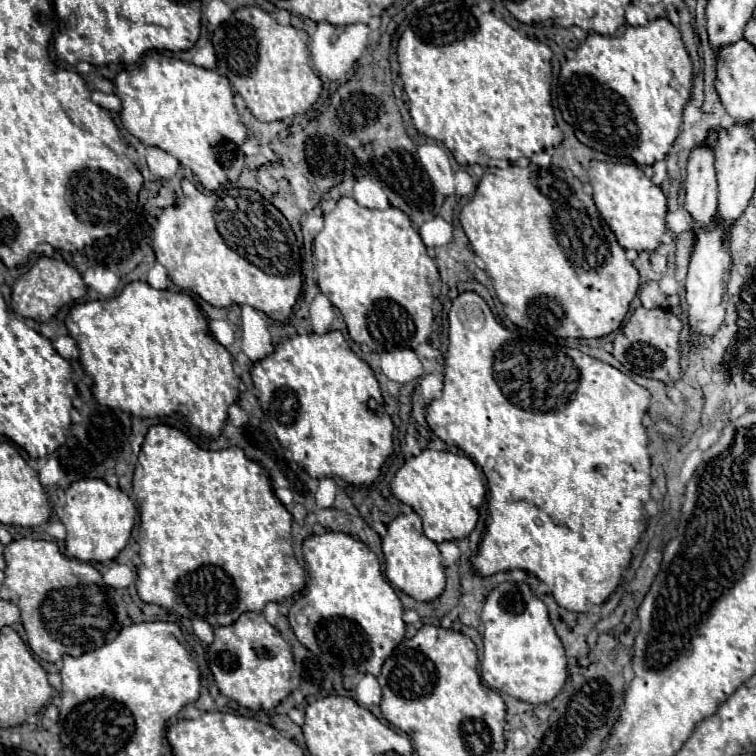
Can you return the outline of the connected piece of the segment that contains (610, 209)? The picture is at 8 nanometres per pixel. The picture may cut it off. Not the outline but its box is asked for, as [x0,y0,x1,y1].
[589,162,667,250]

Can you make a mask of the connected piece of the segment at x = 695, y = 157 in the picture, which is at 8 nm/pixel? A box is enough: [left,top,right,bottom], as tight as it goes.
[685,146,717,230]

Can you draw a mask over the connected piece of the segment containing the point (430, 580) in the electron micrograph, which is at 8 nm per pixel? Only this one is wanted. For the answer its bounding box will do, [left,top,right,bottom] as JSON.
[383,512,445,602]

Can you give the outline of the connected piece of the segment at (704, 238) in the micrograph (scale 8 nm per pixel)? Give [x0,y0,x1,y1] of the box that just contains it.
[687,218,731,336]

